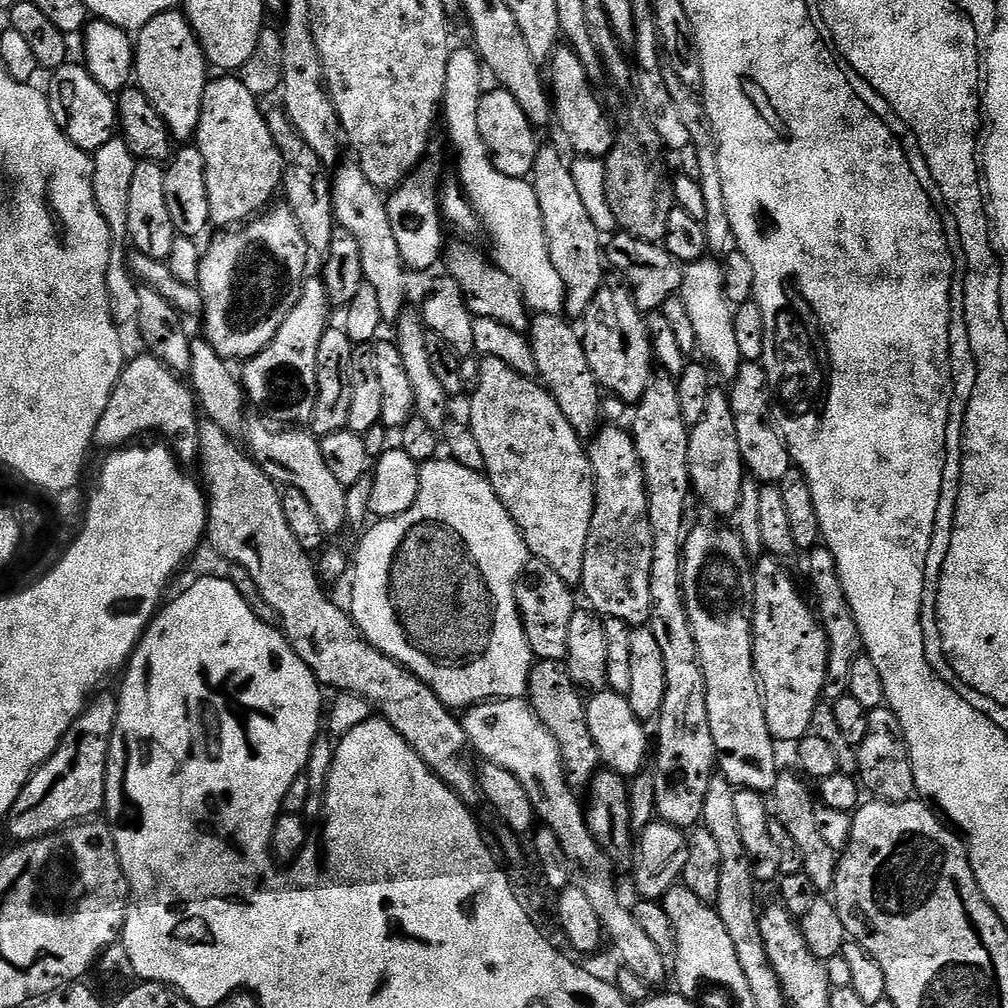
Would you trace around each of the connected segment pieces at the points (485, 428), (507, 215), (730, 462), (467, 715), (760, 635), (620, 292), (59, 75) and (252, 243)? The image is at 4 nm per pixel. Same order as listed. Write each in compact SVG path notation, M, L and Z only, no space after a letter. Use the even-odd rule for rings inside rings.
M486 356L480 360L480 381L470 400L472 405L468 408L466 423L482 450L484 472L494 494L498 494L502 506L506 506L510 518L520 527L529 553L546 562L562 582L579 585L582 562L586 558L586 538L590 538L590 518L596 505L596 480L581 435L542 383L510 370L510 366L498 362L498 358Z
M453 47L446 62L446 86L442 101L442 124L448 127L448 140L456 151L456 166L460 170L458 182L463 195L472 203L477 221L492 235L496 247L494 263L522 290L524 303L533 313L559 316L564 312L564 287L554 262L550 262L550 250L546 246L546 234L542 226L542 210L538 206L538 194L534 194L527 179L519 180L502 174L492 161L486 142L478 130L478 106L486 88L486 69L480 63L475 47Z
M709 389L706 408L696 425L690 428L690 478L695 499L700 499L712 512L735 517L743 482L746 479L744 459L738 446L738 426L734 426L732 402L724 389Z
M527 699L485 700L483 704L474 704L463 713L462 723L471 751L476 751L481 761L502 766L502 770L510 770L510 774L522 782L539 821L554 830L554 834L558 834L558 842L562 842L562 850L566 850L566 858L575 869L575 883L586 893L586 898L590 898L600 925L604 928L605 937L609 941L612 939L620 955L619 963L634 970L634 974L638 974L638 978L642 978L642 982L649 986L662 983L667 976L669 979L670 964L664 961L667 960L666 954L658 950L653 940L642 931L642 926L636 924L632 908L620 901L616 893L617 869L602 846L594 842L594 834L590 834L590 826L584 817L585 805L568 785L568 774L564 771L558 742L554 742L550 730L546 730Z
M764 554L755 561L752 569L752 657L756 676L760 679L760 691L764 693L764 713L766 726L772 739L777 742L792 740L798 742L809 735L814 718L814 710L822 703L824 683L828 673L828 643L824 628L814 611L813 605L800 597L794 581L781 561Z
M620 282L601 284L594 294L594 302L590 302L582 318L582 324L586 359L601 389L607 390L626 405L635 406L652 381L654 357L652 339L648 337L648 322L632 296L632 289Z
M69 62L51 73L52 92L47 93L48 105L54 114L54 122L82 151L95 154L106 142L117 135L116 100L113 93L98 86L96 79L89 74L83 63Z
M287 206L276 207L269 207L263 214L247 221L243 226L216 234L220 236L213 238L212 245L206 248L200 261L198 291L204 299L202 336L229 362L247 362L266 346L270 346L282 322L286 322L290 310L294 310L300 292L304 289L305 279L309 275L310 253L306 238L302 238L302 230L298 230L298 222L294 222L292 211Z

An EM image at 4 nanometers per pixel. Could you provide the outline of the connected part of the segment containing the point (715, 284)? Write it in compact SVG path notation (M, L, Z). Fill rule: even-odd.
M705 258L695 260L689 264L683 265L684 273L682 274L682 286L678 293L681 300L686 306L686 314L690 314L690 322L694 326L696 335L696 346L699 355L704 355L703 359L714 369L718 375L724 379L724 382L731 382L736 377L741 366L740 351L738 342L734 338L734 326L732 325L733 309L727 300L727 294L724 292L724 269L721 261L716 258Z

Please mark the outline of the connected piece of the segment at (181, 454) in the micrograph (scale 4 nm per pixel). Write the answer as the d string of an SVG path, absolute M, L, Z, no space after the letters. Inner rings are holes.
M143 354L144 356L136 356L127 361L122 370L122 374L118 378L118 382L114 386L114 390L108 399L106 410L102 414L102 418L96 427L95 447L103 450L115 450L123 448L135 441L143 432L161 432L163 439L167 441L176 459L181 462L187 460L195 461L200 450L200 425L202 423L201 413L198 411L198 401L195 394L192 393L191 387L187 383L184 384L179 375L171 372L164 363L151 354Z

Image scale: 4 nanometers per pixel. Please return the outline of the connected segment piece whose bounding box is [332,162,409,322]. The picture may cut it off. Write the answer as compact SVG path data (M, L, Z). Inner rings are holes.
M343 164L335 169L337 172L332 176L332 201L336 222L339 227L354 234L354 242L358 242L358 254L362 254L364 283L374 286L378 293L384 321L395 322L406 310L407 304L404 303L408 300L409 273L402 262L398 242L394 242L394 229L390 227L386 196L381 189L375 188L369 182L359 164Z

